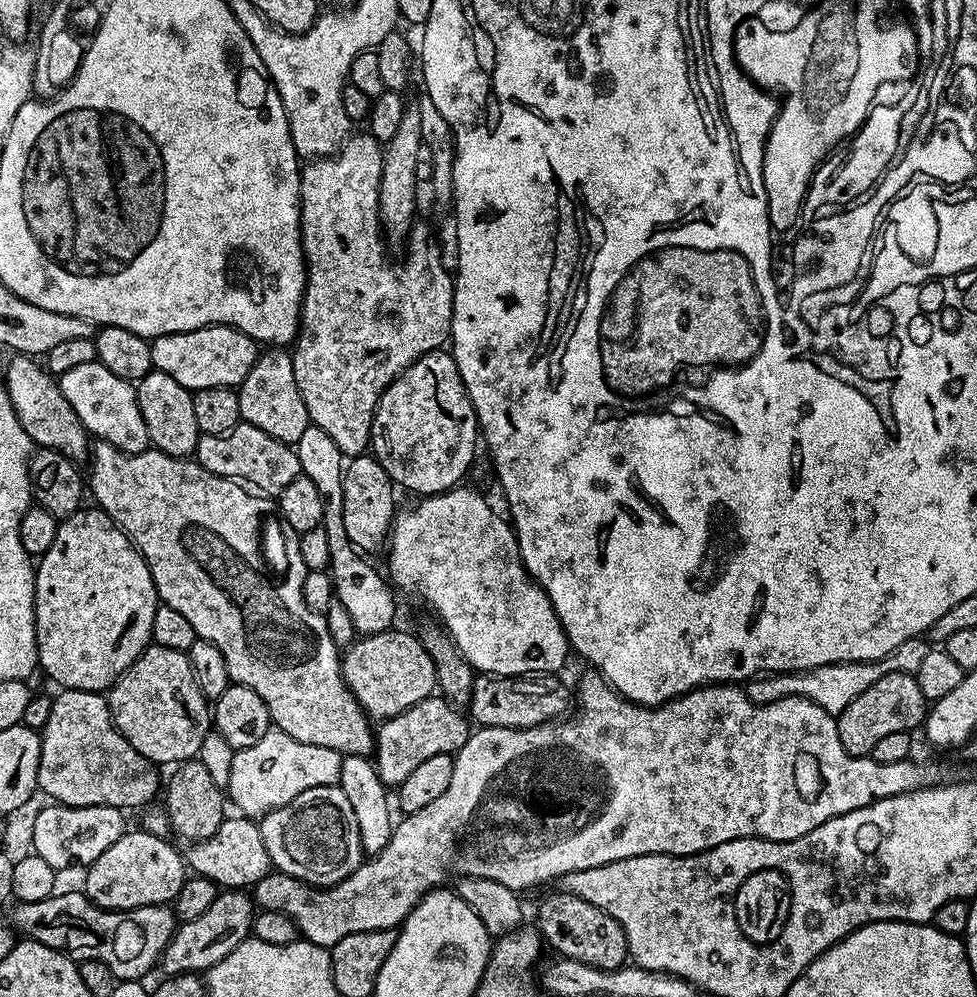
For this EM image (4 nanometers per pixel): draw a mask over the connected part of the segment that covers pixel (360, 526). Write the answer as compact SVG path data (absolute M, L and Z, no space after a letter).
M365 454L351 457L343 467L343 521L346 534L354 547L361 553L376 552L385 547L390 539L392 521L398 511L392 479L386 470L377 462L375 456Z

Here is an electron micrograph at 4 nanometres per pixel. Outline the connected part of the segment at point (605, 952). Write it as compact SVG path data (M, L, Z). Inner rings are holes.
M557 891L557 896L548 896L540 904L539 931L543 939L563 959L586 962L598 970L614 970L625 967L629 959L628 943L622 926L610 914L598 906L586 902L569 892Z

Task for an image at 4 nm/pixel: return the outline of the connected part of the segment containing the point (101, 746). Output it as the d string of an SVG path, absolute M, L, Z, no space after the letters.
M73 688L61 689L52 699L51 712L47 718L46 726L41 731L40 742L40 756L38 768L38 784L39 791L48 795L48 798L55 803L68 805L71 808L74 806L94 806L94 805L110 805L121 810L129 810L128 808L141 808L151 805L156 796L159 795L162 778L158 776L159 769L149 762L148 759L143 758L142 754L134 750L134 746L130 745L123 734L116 728L113 722L112 712L109 710L107 697L97 692L74 690Z

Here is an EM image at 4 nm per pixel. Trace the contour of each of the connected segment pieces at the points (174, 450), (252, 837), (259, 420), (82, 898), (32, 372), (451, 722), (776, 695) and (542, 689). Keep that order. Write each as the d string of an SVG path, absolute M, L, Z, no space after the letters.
M155 370L138 381L135 389L138 410L142 410L142 418L146 422L149 445L155 451L171 456L191 457L202 434L198 430L198 421L194 415L194 398L190 389L182 386L182 382L174 382L170 374Z
M243 814L226 818L210 838L187 845L186 864L197 876L213 880L224 890L248 890L273 871L272 859L262 842L259 823Z
M272 346L259 353L256 365L246 374L246 378L238 386L240 393L240 419L250 426L258 426L258 430L266 430L270 438L278 438L278 442L296 446L302 434L309 426L306 402L302 402L302 394L298 390L298 382L294 382L294 362L291 351L280 346Z
M60 890L45 900L33 904L17 903L15 907L10 924L21 937L66 953L77 962L106 962L117 981L140 980L151 968L155 969L178 927L176 913L168 904L151 904L125 912L113 912L99 908L80 890Z
M23 354L11 358L13 360L9 362L8 369L2 372L2 379L6 382L18 422L22 422L22 430L26 430L33 445L37 449L58 450L58 454L77 462L87 461L90 456L88 431L82 426L78 414L74 414L74 406L66 402L66 394L62 394L59 379L39 359Z
M433 694L427 696L424 700L420 700L414 706L410 706L410 710L383 721L374 736L374 763L376 773L380 775L384 785L392 790L399 789L400 784L406 782L406 778L410 778L410 774L414 774L415 768L421 762L426 762L426 758L434 758L434 754L455 754L459 752L470 735L469 721L466 716L466 721L464 721L464 716L465 713L461 709L449 704L443 696Z
M924 638L907 640L898 646L889 656L883 656L880 660L863 660L862 662L850 662L849 664L827 664L811 668L805 672L777 672L775 674L761 674L743 685L744 692L755 704L769 704L778 702L787 696L801 696L826 710L831 716L837 717L862 690L870 690L878 678L886 678L891 672L911 672L915 674L919 664L926 658L929 641Z
M544 674L539 678L477 675L472 687L471 719L476 719L477 725L486 728L529 728L563 717L569 711L568 703L571 700L573 703L574 696L568 693L560 678L556 674Z

